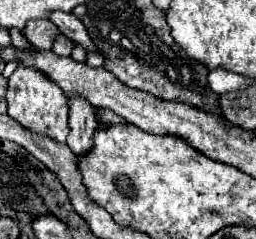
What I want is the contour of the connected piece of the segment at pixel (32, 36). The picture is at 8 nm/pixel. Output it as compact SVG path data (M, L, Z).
M38 20L38 22L28 22L22 34L28 40L28 44L32 44L36 50L50 50L54 38L58 36L58 28L52 26L50 20Z

